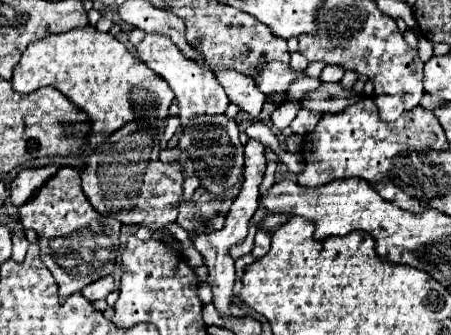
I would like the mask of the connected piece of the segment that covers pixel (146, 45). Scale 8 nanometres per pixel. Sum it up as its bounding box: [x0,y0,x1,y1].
[136,35,230,127]

